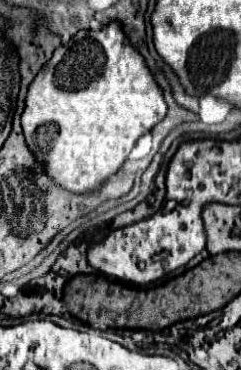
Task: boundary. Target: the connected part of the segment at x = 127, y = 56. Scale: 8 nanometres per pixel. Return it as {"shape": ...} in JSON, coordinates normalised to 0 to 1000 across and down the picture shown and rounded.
{"shape":[[[456,59],[448,70],[432,70],[423,81],[390,86],[390,81],[332,81],[282,119],[249,124],[241,135],[224,135],[216,157],[174,178],[174,189],[158,195],[158,205],[133,216],[116,254],[108,254],[108,292],[91,303],[91,351],[100,351],[100,373],[108,373],[108,395],[124,400],[124,411],[141,416],[141,427],[191,449],[191,470],[224,486],[232,503],[257,503],[266,514],[299,519],[299,524],[365,524],[365,519],[398,519],[415,514],[415,503],[515,443],[515,432],[531,427],[539,405],[556,400],[556,389],[573,384],[581,368],[598,368],[606,357],[622,357],[672,319],[689,314],[689,276],[672,259],[664,232],[647,227],[639,205],[622,200],[598,157],[548,130],[548,119],[531,114],[523,92],[506,86],[506,70],[490,59]]]}

